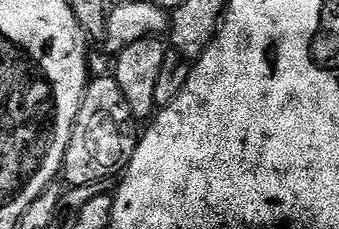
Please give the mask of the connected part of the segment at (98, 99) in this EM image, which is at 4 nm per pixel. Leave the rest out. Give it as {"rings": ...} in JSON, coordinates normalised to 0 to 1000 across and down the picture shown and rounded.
{"rings":[[[342,328],[265,345],[209,568],[209,620],[198,638],[186,738],[189,799],[218,803],[227,830],[245,830],[263,799],[342,773],[392,681],[407,607],[410,533],[386,498],[386,463],[375,463],[363,393],[351,393]]]}

